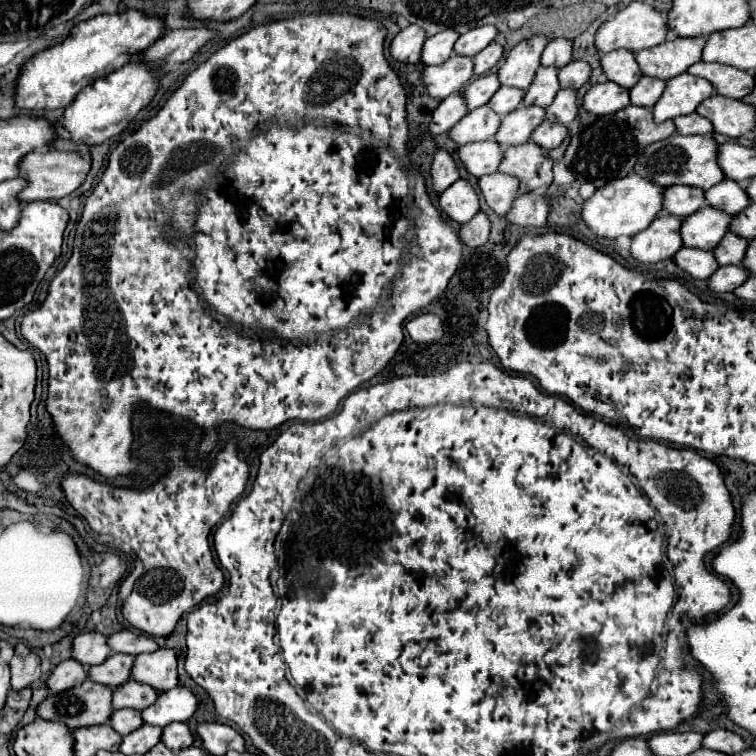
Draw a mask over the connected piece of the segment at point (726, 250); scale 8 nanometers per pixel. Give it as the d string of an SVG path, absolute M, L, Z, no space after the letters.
M727 232L725 238L719 242L719 246L713 252L715 252L715 258L721 266L741 264L743 252L747 252L747 240L743 240L741 236L735 236L733 232Z

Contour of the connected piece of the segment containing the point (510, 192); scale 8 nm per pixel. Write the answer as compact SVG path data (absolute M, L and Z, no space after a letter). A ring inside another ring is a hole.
M503 172L481 176L479 188L481 188L487 204L497 214L507 214L511 210L511 204L519 196L519 182L515 180L515 176L507 176Z

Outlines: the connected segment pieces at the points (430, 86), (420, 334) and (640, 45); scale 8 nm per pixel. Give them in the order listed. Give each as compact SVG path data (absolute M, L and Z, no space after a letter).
M451 56L445 64L427 66L423 70L423 84L433 98L447 98L453 92L461 92L473 76L473 60L467 56Z
M419 314L407 322L407 332L413 342L431 344L443 338L443 322L435 314Z
M631 2L627 8L619 10L615 14L615 18L607 20L595 34L595 46L599 52L611 52L611 50L617 50L617 48L627 48L631 52L639 52L639 50L645 50L645 48L653 48L653 46L659 46L665 42L669 34L669 28L667 28L667 22L663 18L663 14L659 10L655 10L653 6L645 4L645 2Z

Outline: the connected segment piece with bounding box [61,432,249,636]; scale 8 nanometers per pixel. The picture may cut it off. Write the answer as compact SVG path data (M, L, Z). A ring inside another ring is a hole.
M185 432L175 434L177 446L169 448L169 452L167 452L171 470L165 474L163 480L159 480L155 486L149 486L147 490L113 488L113 486L101 484L89 476L81 476L81 474L71 474L61 482L67 500L89 522L91 530L95 530L97 534L111 534L113 538L119 538L121 542L131 544L133 552L141 558L141 562L145 566L145 574L135 582L131 596L125 600L123 616L133 628L137 628L149 636L171 634L183 612L189 612L193 606L203 602L207 596L221 590L223 572L217 568L217 564L213 560L211 546L209 546L209 534L215 528L215 524L219 524L221 518L227 514L231 502L241 496L247 476L249 476L247 464L243 460L239 460L239 456L237 456L235 442L229 442L217 454L215 466L209 468L207 472L201 468L187 466L183 460L183 450L179 446L179 442L185 438L187 438Z

